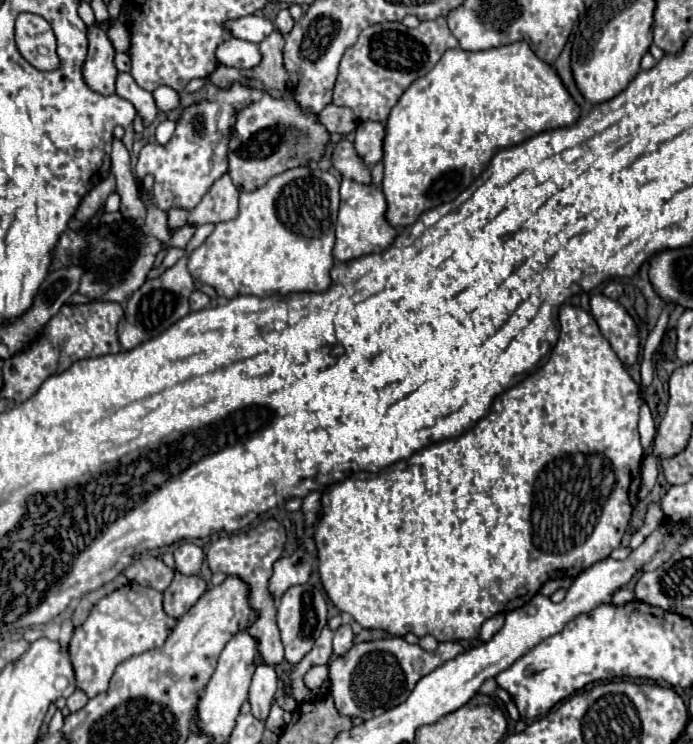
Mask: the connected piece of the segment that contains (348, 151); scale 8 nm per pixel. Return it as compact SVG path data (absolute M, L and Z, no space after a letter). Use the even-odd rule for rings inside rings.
M342 140L342 142L334 148L332 164L334 164L336 170L340 170L340 174L342 174L344 178L356 180L356 182L360 182L360 184L372 184L372 172L370 172L370 168L364 164L364 160L356 154L352 142Z

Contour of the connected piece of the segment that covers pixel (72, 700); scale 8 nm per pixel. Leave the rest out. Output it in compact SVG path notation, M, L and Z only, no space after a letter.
M74 690L74 694L66 700L66 706L68 706L68 710L70 712L76 712L76 710L80 710L80 708L84 708L86 706L86 702L88 702L88 696L82 692L82 690Z

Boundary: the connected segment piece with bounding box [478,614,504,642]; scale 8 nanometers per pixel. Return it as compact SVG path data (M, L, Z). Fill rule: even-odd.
M496 614L496 616L492 616L490 620L484 622L478 640L480 640L480 642L488 642L488 640L502 628L502 624L504 624L504 614Z

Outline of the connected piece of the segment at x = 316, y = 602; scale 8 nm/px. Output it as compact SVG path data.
M312 584L292 586L284 592L278 602L278 628L284 644L284 658L288 664L298 664L314 646L314 640L320 636L320 630L326 626L326 598Z

